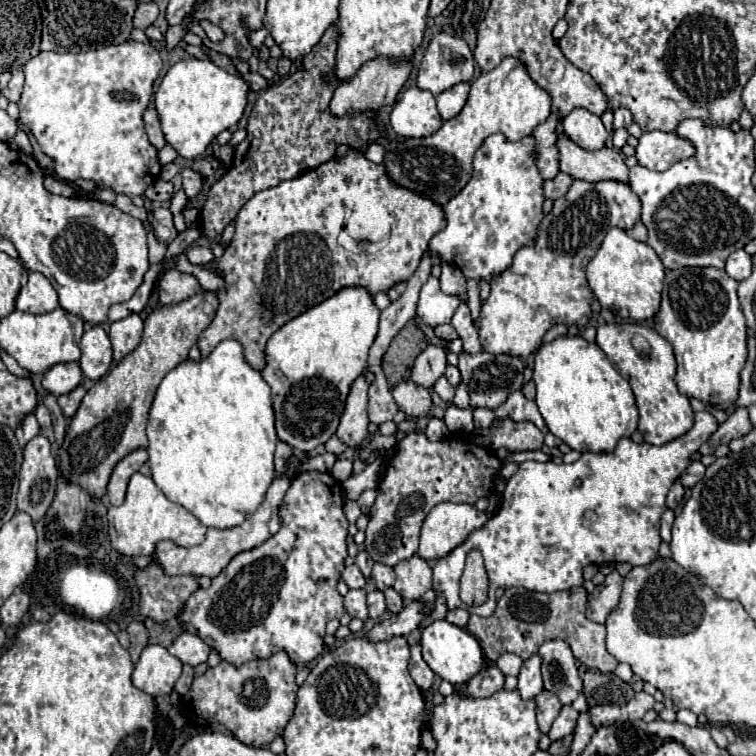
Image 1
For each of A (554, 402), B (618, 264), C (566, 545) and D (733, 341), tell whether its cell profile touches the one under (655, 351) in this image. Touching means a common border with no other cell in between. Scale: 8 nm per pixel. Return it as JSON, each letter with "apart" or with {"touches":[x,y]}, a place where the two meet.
{"A":{"touches":[622,377]},"B":{"touches":[635,321]},"C":{"touches":[673,439]},"D":{"touches":[675,362]}}

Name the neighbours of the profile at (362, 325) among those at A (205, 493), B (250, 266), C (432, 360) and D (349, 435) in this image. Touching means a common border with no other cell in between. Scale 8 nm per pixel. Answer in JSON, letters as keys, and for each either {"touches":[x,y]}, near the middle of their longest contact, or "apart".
{"A":{"touches":[271,404]},"B":{"touches":[309,309]},"C":"apart","D":{"touches":[345,402]}}

